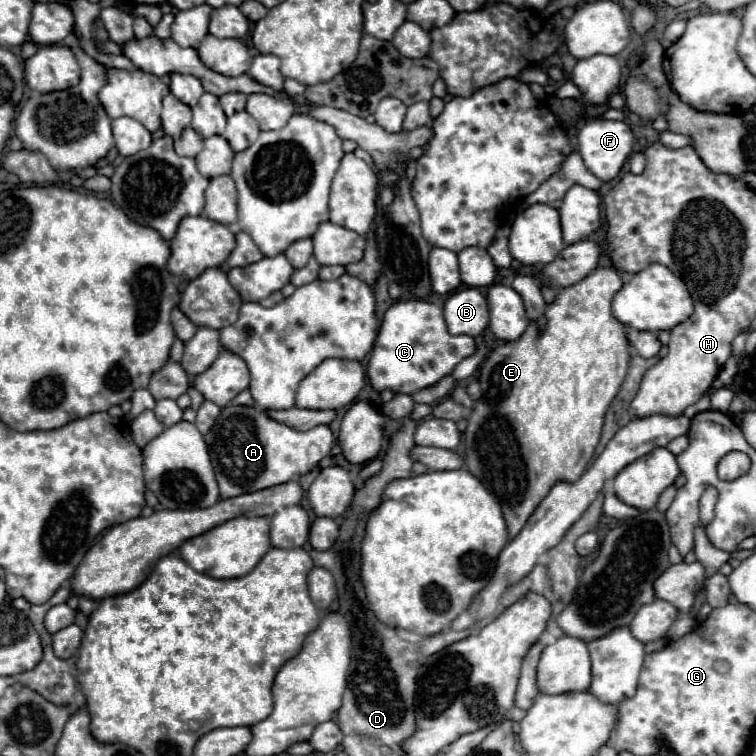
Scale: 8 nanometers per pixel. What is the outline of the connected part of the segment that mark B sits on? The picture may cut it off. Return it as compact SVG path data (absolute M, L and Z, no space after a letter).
M463 287L455 291L445 301L443 315L451 335L477 337L489 325L487 301L475 287Z

